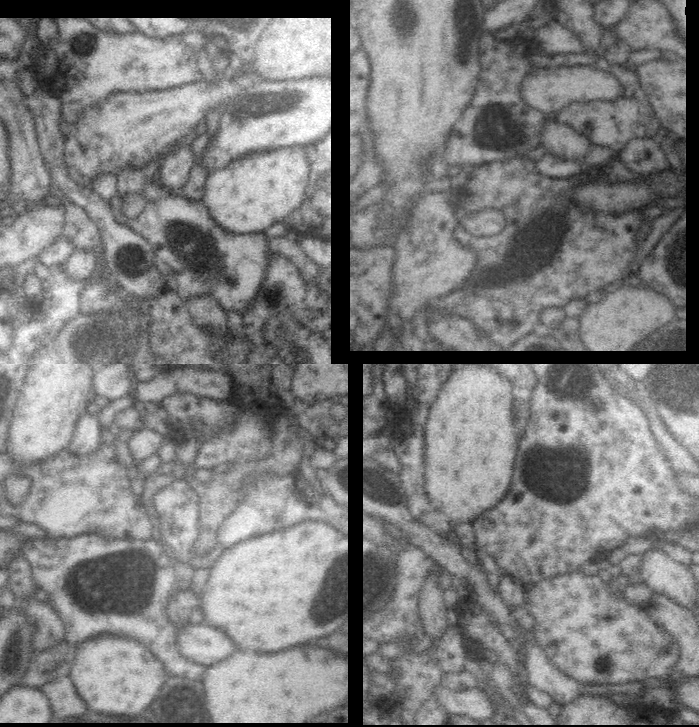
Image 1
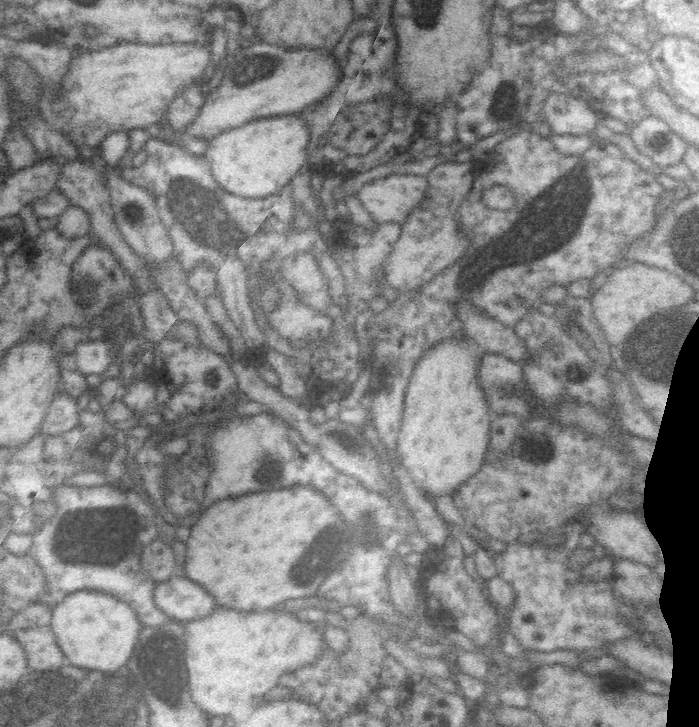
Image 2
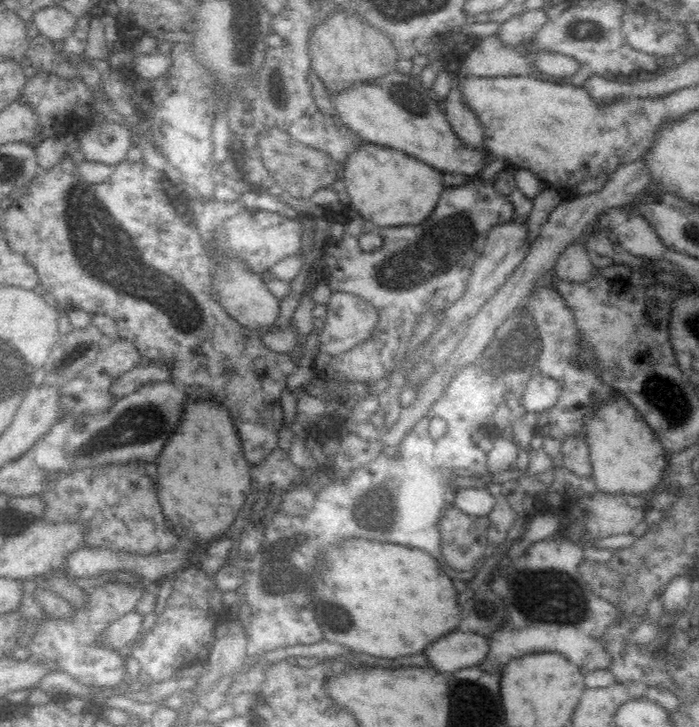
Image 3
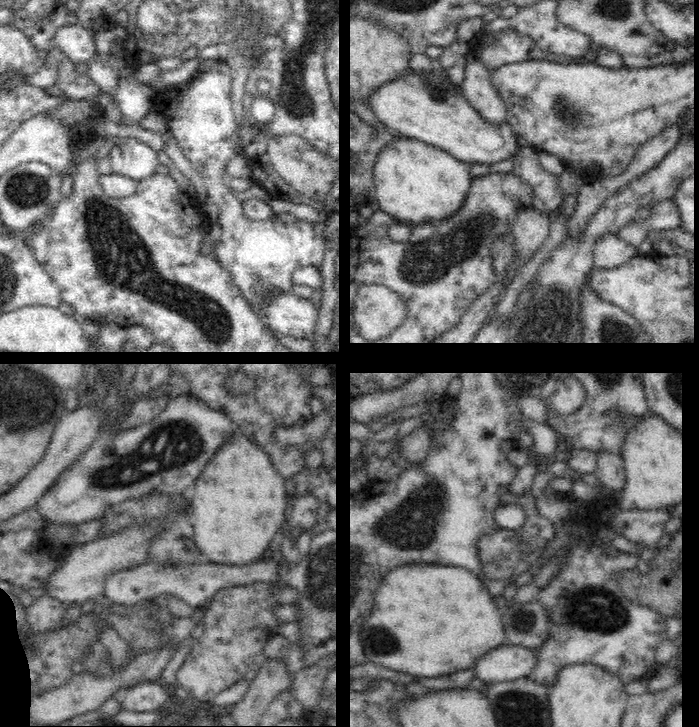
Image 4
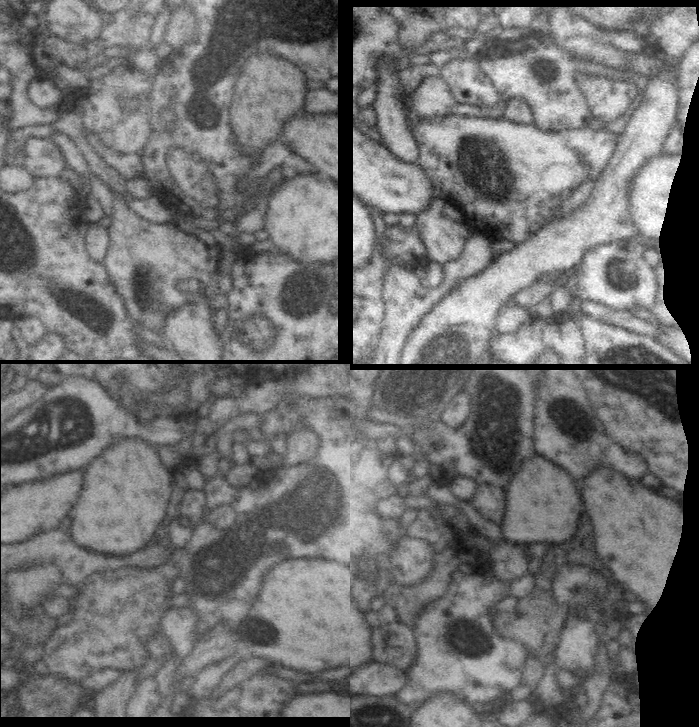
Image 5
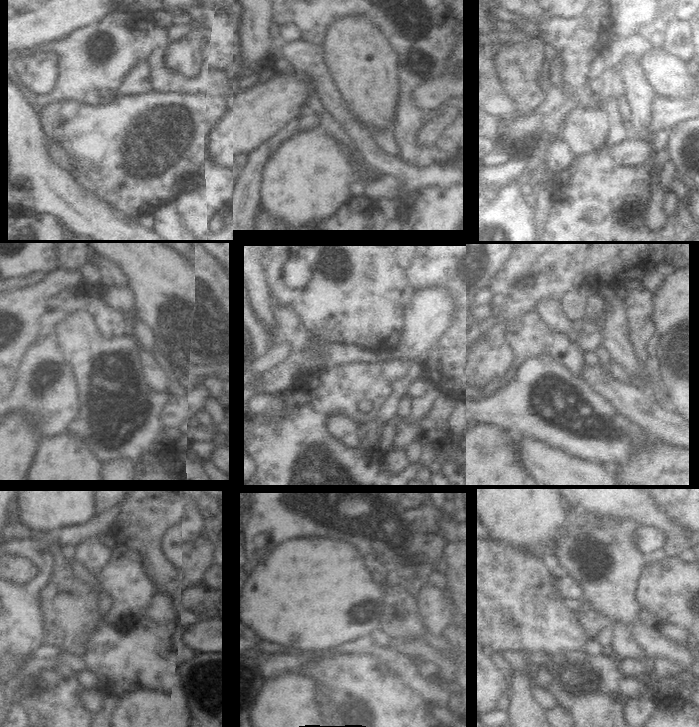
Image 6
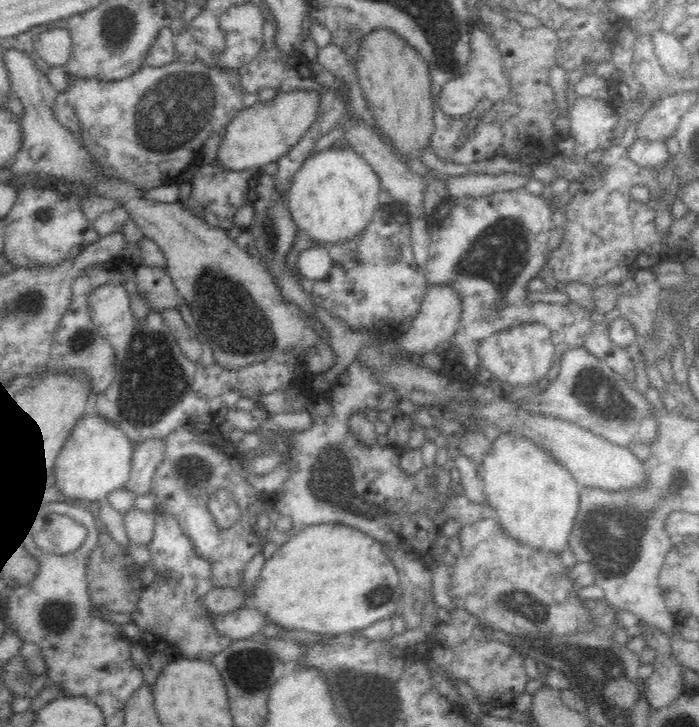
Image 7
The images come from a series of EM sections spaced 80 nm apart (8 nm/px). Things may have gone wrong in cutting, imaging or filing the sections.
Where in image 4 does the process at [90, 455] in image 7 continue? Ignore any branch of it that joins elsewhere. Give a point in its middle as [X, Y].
[660, 471]

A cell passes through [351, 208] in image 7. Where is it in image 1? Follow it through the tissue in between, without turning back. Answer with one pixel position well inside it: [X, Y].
[262, 188]

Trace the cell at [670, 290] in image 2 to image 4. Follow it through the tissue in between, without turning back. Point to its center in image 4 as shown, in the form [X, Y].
[51, 336]

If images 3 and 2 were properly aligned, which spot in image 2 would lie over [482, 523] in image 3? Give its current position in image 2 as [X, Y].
[162, 468]

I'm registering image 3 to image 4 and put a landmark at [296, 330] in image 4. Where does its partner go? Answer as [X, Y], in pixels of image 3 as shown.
[267, 324]

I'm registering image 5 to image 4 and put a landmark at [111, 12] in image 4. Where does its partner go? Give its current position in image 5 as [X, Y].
[26, 6]

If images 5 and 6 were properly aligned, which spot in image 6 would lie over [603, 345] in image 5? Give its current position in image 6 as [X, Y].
[26, 311]

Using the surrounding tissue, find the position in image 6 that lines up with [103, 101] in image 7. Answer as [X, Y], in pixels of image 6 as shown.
[84, 129]

